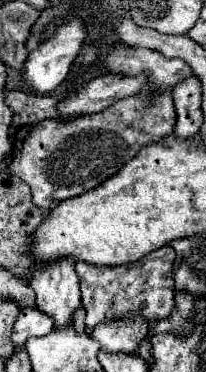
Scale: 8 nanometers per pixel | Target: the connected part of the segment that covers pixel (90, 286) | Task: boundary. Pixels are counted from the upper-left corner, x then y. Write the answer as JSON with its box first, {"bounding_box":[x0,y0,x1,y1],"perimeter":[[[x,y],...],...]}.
{"bounding_box":[76,245,176,331],"perimeter":[[[164,245],[156,251],[152,251],[150,255],[142,257],[136,263],[116,265],[116,269],[100,269],[100,265],[84,265],[82,261],[76,261],[76,273],[80,277],[80,291],[82,291],[82,305],[86,307],[86,329],[92,331],[98,323],[102,323],[106,319],[120,319],[134,311],[142,313],[148,321],[168,317],[170,311],[174,309],[174,279],[170,277],[174,259],[176,259],[174,249],[170,245]]]}

